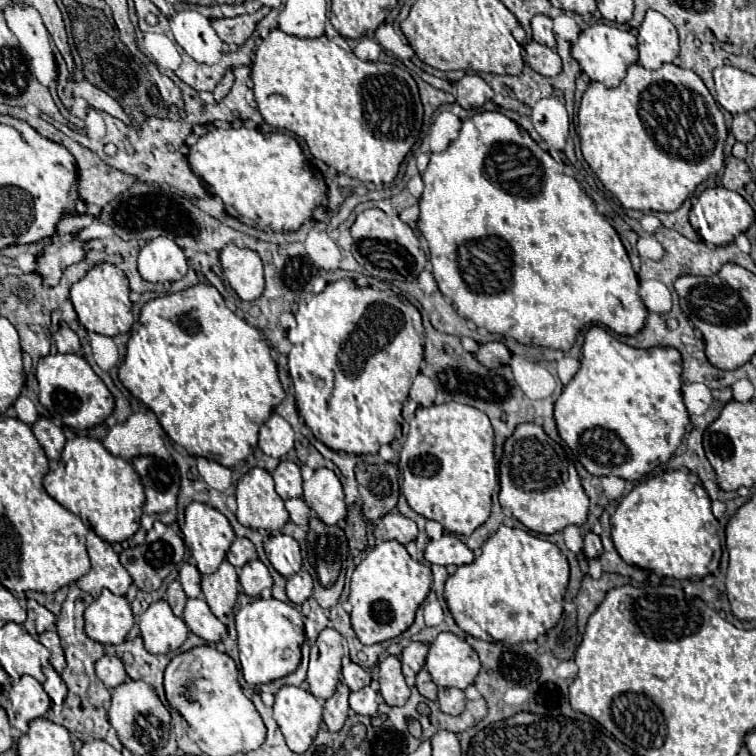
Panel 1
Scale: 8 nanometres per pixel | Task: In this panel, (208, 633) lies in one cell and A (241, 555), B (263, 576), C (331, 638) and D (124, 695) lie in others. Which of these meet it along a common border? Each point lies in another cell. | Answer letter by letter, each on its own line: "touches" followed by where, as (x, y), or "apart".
A: apart
B: apart
C: apart
D: apart

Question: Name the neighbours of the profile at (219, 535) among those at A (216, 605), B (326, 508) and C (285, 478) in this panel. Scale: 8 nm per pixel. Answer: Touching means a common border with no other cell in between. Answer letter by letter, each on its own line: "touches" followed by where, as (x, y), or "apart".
A: touches (215, 570)
B: apart
C: apart

